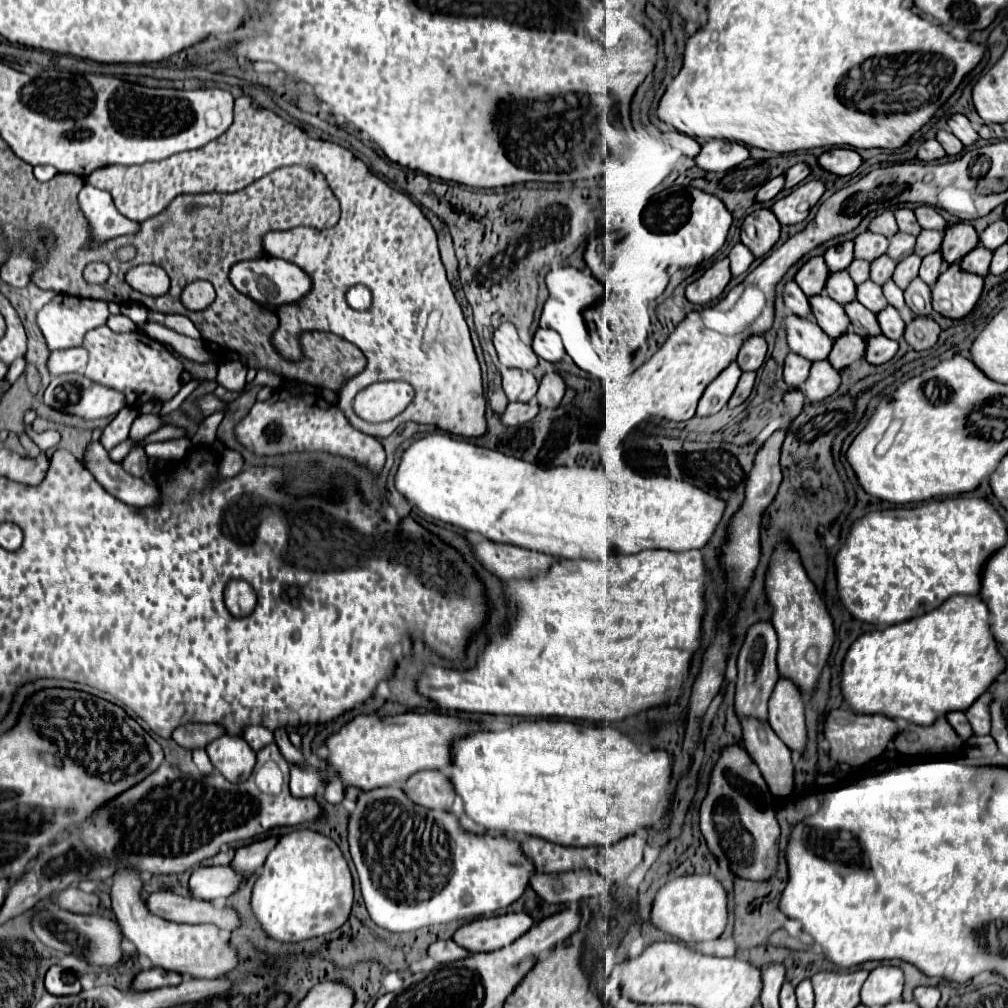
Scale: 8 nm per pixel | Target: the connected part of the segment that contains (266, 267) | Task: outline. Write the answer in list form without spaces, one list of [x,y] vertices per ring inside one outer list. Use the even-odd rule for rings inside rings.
[[[258,258],[258,260],[238,262],[230,268],[228,278],[238,292],[246,294],[248,298],[252,298],[256,302],[266,302],[266,304],[272,304],[272,306],[296,302],[310,290],[308,288],[310,278],[306,276],[306,272],[302,272],[298,266],[288,264],[284,260],[278,260],[278,258]]]

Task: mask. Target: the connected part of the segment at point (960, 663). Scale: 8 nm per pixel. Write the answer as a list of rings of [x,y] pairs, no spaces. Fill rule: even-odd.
[[[950,596],[948,600],[944,600],[936,610],[928,612],[928,614],[922,614],[922,616],[916,616],[916,618],[910,618],[906,622],[898,622],[898,624],[892,624],[888,626],[886,630],[874,630],[874,632],[866,632],[862,636],[858,636],[848,652],[846,652],[846,658],[844,658],[844,664],[842,664],[842,674],[840,674],[840,692],[844,696],[844,700],[850,704],[850,708],[854,712],[860,712],[860,714],[884,714],[888,718],[902,718],[902,720],[908,720],[912,724],[920,724],[920,726],[930,726],[940,714],[946,714],[948,710],[966,710],[978,696],[984,694],[984,690],[988,690],[992,686],[992,682],[1002,674],[1004,670],[1004,658],[998,654],[996,650],[996,642],[992,638],[992,632],[990,632],[990,622],[988,622],[988,608],[986,604],[976,598],[976,596]]]

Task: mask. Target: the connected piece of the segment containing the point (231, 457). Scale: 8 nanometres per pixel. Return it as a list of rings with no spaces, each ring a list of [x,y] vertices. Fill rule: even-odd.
[[[226,450],[226,452],[222,454],[220,466],[218,466],[218,476],[220,476],[220,478],[232,478],[232,476],[236,476],[240,470],[242,470],[242,456],[240,456],[238,452]]]

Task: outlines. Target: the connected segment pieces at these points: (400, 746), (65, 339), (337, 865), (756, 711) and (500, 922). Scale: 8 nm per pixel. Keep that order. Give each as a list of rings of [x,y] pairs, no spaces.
[[[408,712],[398,716],[360,714],[326,740],[330,752],[326,768],[304,768],[298,764],[290,764],[292,794],[296,798],[316,796],[330,780],[334,780],[334,776],[346,786],[356,786],[364,792],[384,786],[400,786],[404,780],[408,780],[408,776],[418,770],[446,768],[450,764],[448,748],[452,744],[452,738],[462,736],[468,730],[468,722],[434,712]]]
[[[54,296],[40,312],[36,314],[38,328],[46,340],[46,346],[50,352],[54,350],[66,350],[66,348],[76,348],[82,344],[82,338],[88,330],[94,330],[96,326],[104,326],[108,320],[110,312],[106,302],[102,300],[90,300],[90,298],[76,298],[76,296]]]
[[[294,830],[282,836],[266,858],[250,906],[268,938],[300,942],[338,930],[350,916],[352,900],[352,876],[340,848],[318,832]]]
[[[758,620],[752,624],[744,636],[744,644],[738,652],[738,678],[736,678],[736,714],[738,716],[754,716],[758,720],[766,720],[766,702],[772,694],[772,686],[776,684],[776,632],[768,620]]]
[[[512,912],[492,918],[480,918],[464,924],[456,930],[454,942],[470,952],[494,952],[526,934],[534,926],[534,920],[524,912]]]

